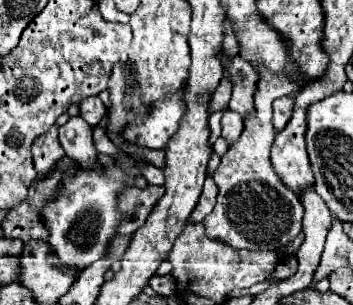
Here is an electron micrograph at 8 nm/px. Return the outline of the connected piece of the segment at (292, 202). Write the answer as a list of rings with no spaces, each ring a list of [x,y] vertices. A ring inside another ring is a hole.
[[[272,71],[256,73],[258,85],[254,95],[254,113],[244,119],[244,131],[240,139],[228,149],[212,175],[220,189],[218,203],[204,219],[206,235],[228,243],[236,251],[274,251],[290,243],[300,233],[304,215],[298,195],[282,183],[282,179],[272,171],[270,163],[270,147],[276,137],[276,129],[272,125],[272,101],[282,95],[296,93],[298,87],[292,83],[292,79],[284,79],[284,75],[272,75]]]

